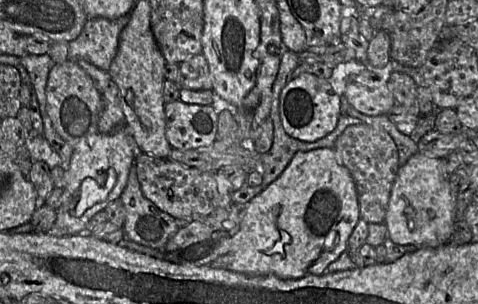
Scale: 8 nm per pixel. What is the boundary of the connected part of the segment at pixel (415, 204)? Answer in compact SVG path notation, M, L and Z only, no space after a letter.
M420 152L412 155L405 165L398 169L393 183L384 223L387 236L398 245L414 245L418 248L436 248L449 242L455 224L456 197L450 185L448 174L442 170L441 158L429 158Z

